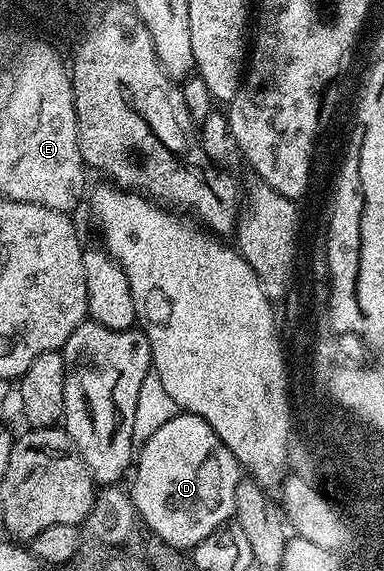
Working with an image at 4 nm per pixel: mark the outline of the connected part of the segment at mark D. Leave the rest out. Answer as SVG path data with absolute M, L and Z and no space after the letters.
M180 412L161 426L152 440L140 447L133 474L132 497L138 514L160 540L178 550L186 552L198 546L204 536L234 518L240 467L200 416Z

